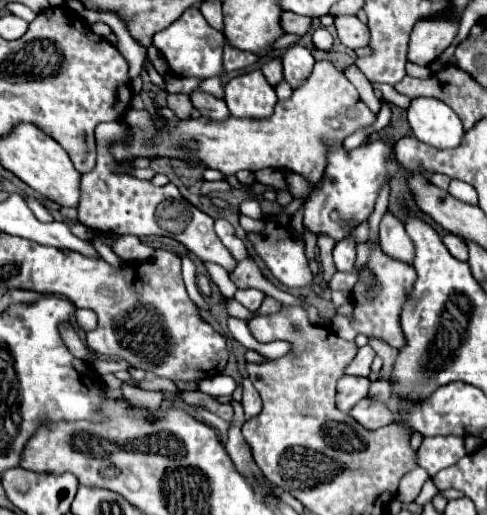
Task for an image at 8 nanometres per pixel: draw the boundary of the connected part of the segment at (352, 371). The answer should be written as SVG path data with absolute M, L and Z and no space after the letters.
M363 346L363 348L357 352L357 356L353 358L353 362L345 368L345 374L367 378L367 376L371 374L371 362L373 362L373 358L375 358L373 348L371 348L371 346Z

